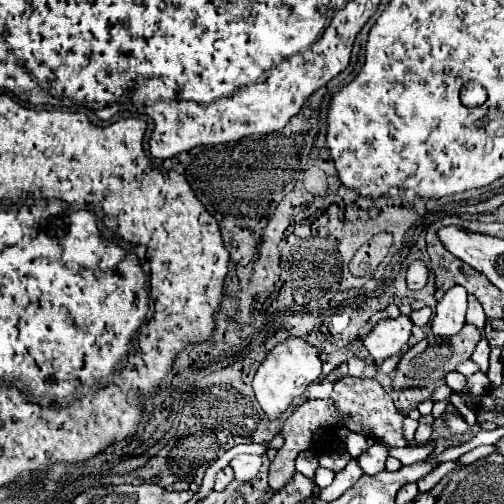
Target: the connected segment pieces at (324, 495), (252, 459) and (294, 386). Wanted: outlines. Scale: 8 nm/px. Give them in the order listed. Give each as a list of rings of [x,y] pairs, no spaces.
[[[353,458],[353,460],[351,460],[351,462],[341,470],[341,472],[335,474],[333,484],[321,490],[319,500],[327,500],[327,502],[337,500],[339,496],[343,496],[343,492],[347,492],[347,490],[349,490],[349,488],[351,488],[359,478],[361,478],[361,474],[363,474],[363,470],[359,468],[359,464],[357,464],[355,458]]]
[[[241,454],[241,456],[235,456],[229,466],[235,470],[237,480],[251,480],[257,476],[257,472],[261,468],[261,456]]]
[[[289,338],[287,342],[275,346],[259,366],[253,380],[253,392],[267,418],[277,420],[293,404],[293,400],[303,396],[305,388],[319,376],[321,376],[321,360],[317,348],[301,338]]]

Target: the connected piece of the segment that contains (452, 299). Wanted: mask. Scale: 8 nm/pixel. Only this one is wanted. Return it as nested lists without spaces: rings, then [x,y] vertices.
[[[453,286],[445,292],[445,296],[437,302],[435,316],[431,320],[431,330],[439,338],[451,338],[459,334],[465,324],[467,312],[467,290],[461,286]]]

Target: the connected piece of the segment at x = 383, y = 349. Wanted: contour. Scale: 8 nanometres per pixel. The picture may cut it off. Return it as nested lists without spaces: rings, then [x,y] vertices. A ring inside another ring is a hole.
[[[399,316],[395,320],[385,318],[385,320],[379,320],[379,324],[369,332],[363,344],[379,364],[391,356],[401,354],[409,346],[411,328],[413,328],[413,322],[409,316]]]

